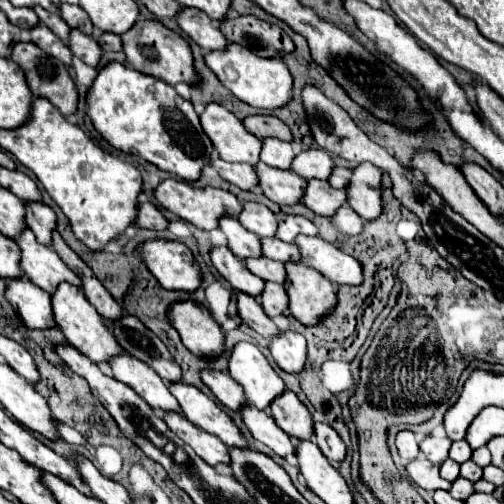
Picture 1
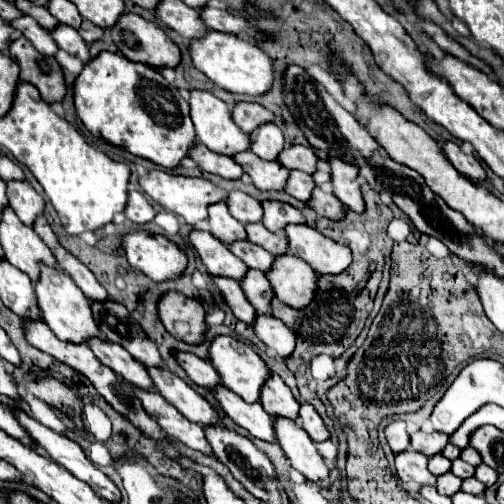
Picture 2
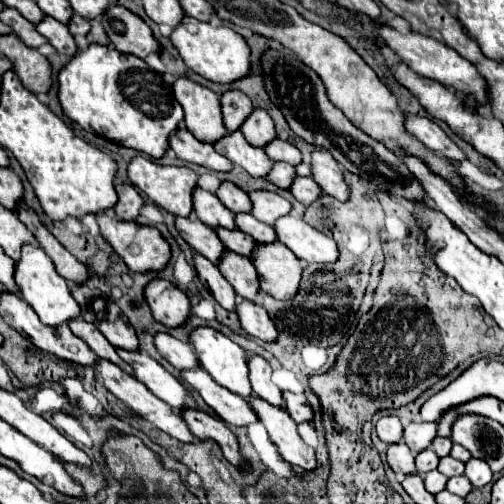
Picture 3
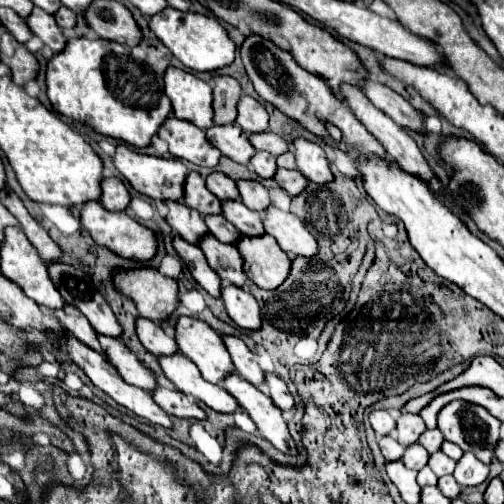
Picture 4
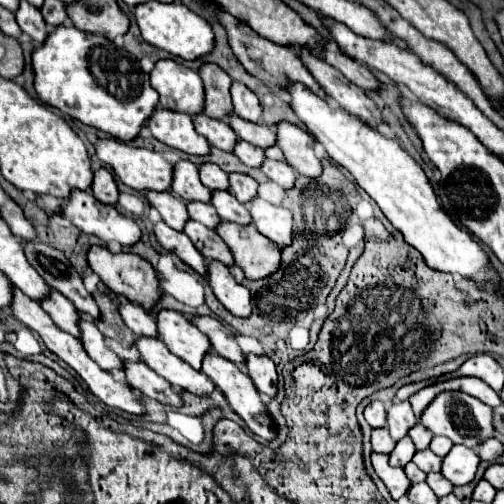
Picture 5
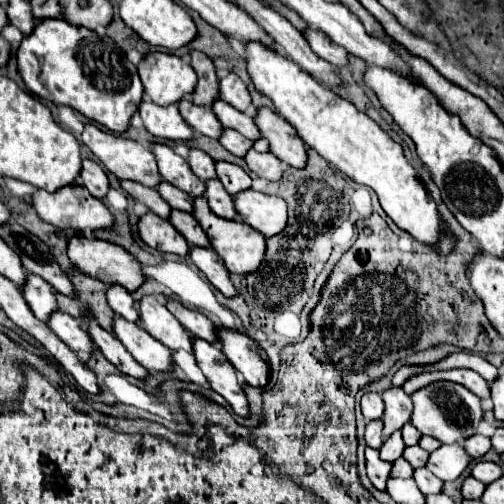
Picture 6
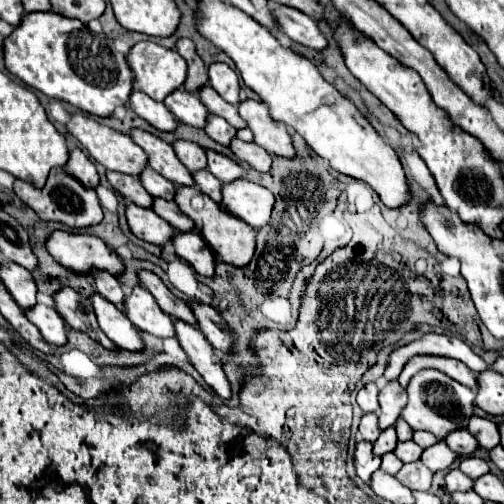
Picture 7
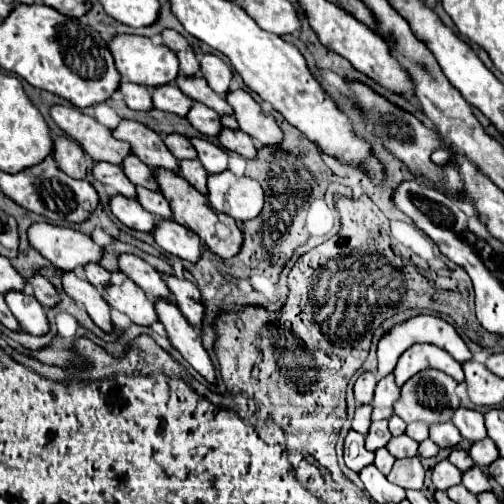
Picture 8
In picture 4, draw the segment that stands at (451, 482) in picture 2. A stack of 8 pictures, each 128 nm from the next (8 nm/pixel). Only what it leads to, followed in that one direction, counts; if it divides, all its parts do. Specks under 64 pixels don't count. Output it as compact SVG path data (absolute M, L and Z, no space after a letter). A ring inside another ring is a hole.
M424 466L424 468L418 472L418 484L420 484L420 486L436 486L436 480L438 480L438 476L436 476L428 466Z

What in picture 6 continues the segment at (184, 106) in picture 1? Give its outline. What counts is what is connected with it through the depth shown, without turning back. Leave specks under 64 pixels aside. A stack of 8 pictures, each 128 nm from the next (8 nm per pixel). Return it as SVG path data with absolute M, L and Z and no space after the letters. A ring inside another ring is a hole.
M42 20L30 36L26 36L18 50L18 70L30 92L50 100L54 104L70 106L88 120L102 124L110 132L126 132L130 118L142 102L144 86L138 76L138 68L126 58L126 52L108 36L100 38L96 32L80 26L72 26L66 20Z

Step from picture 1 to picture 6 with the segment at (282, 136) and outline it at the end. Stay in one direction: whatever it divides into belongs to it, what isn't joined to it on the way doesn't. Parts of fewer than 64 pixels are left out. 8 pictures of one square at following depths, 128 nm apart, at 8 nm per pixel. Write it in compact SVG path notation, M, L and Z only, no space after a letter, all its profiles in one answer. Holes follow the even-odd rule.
M196 50L190 54L190 62L198 74L198 84L196 84L196 92L192 94L192 102L196 106L212 106L212 100L218 100L220 96L216 68L206 54Z

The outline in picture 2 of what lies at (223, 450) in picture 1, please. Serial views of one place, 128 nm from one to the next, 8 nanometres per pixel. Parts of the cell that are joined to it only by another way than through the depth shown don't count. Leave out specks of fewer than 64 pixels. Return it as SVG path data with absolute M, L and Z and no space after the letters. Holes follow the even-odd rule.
M136 390L136 396L142 400L144 410L164 428L164 432L168 436L172 436L174 440L186 444L192 450L198 450L206 456L212 456L212 446L208 444L208 440L204 438L204 428L200 424L190 422L188 418L184 418L180 412L176 412L176 408L172 408L172 404L168 404L160 394L156 392L144 392L144 390Z

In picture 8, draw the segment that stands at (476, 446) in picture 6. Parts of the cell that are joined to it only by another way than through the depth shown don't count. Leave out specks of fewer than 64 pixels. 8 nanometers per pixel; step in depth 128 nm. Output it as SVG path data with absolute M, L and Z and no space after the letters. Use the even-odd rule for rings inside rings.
M444 422L444 424L432 424L430 426L430 438L440 446L440 448L456 448L462 438L458 428L452 422Z

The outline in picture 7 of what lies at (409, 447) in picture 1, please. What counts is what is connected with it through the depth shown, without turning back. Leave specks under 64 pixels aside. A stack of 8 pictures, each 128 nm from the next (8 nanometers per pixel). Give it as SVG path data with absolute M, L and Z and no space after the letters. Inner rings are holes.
M366 384L360 392L358 392L358 406L362 408L364 414L368 412L376 412L378 406L378 388L376 384Z

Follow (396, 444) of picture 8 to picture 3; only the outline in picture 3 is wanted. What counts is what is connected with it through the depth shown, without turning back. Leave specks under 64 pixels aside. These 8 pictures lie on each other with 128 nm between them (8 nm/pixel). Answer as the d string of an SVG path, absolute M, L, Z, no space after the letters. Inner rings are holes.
M446 456L446 458L440 460L438 470L440 470L444 476L448 476L448 478L452 478L452 476L462 476L462 474L464 474L464 462L460 462L460 460L452 458L452 456Z

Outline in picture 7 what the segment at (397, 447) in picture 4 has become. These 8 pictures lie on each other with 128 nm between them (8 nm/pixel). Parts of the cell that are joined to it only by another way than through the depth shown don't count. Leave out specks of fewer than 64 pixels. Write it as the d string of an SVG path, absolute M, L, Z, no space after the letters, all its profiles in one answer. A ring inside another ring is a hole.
M366 414L360 420L360 436L366 442L376 442L380 436L380 428L378 428L378 416L376 414Z

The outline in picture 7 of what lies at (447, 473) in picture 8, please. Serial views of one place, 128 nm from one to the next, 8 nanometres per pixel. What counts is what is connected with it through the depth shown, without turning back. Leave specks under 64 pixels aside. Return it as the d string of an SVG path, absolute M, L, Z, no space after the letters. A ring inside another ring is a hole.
M458 468L456 470L450 470L448 472L448 476L446 476L446 488L450 490L450 492L456 492L456 490L460 490L460 492L468 492L468 490L472 490L472 480L468 480L468 476L464 476L464 472L460 472Z

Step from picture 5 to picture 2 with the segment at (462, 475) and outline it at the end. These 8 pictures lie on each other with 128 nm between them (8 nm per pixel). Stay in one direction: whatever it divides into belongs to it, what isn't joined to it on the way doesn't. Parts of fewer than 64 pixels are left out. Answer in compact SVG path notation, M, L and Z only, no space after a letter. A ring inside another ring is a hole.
M480 464L480 466L476 466L476 478L490 488L490 486L494 486L494 482L498 480L498 474L496 474L494 468L490 468L488 464Z

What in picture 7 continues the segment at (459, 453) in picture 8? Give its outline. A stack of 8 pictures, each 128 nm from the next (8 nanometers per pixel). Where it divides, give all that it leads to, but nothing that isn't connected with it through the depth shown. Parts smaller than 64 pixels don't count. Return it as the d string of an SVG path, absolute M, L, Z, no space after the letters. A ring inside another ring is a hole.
M470 456L470 458L464 458L464 460L460 462L460 470L462 470L466 476L470 476L472 480L476 480L476 478L488 474L488 472L490 472L490 466L488 466L486 460L476 458L476 456Z

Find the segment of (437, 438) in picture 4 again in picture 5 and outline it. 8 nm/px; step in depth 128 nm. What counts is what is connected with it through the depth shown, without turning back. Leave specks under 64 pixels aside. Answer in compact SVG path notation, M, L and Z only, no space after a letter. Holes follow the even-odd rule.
M416 424L412 430L410 430L410 434L408 434L410 438L412 438L412 442L416 444L416 450L426 450L428 446L430 446L430 440L432 440L432 432L428 432L428 428L424 428L422 424Z

